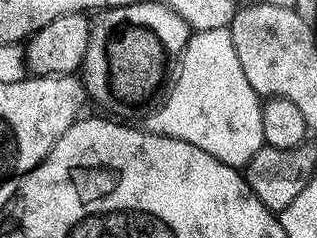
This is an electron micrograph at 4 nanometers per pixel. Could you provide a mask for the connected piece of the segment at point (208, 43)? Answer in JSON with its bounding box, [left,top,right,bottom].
[147,30,266,166]

